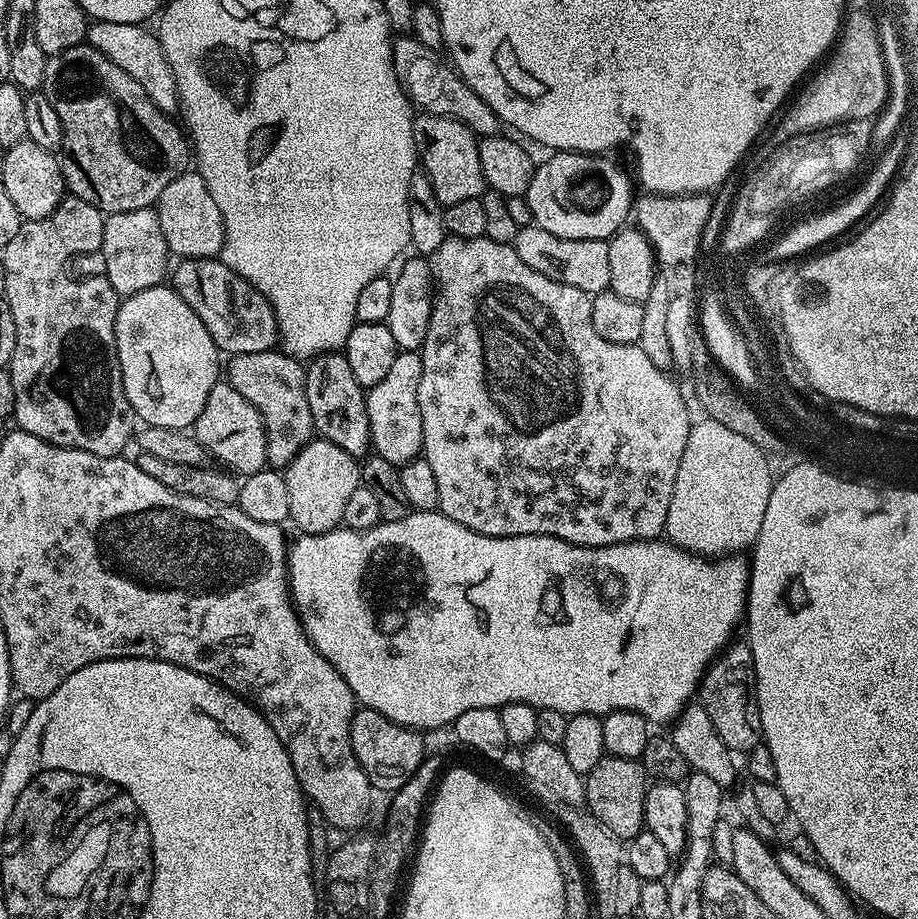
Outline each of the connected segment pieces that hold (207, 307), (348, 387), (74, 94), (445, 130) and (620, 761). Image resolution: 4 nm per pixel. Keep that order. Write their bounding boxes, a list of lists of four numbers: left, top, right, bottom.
[[170,258,280,356],[304,351,372,458],[42,42,190,214],[413,114,486,206],[584,755,648,842]]

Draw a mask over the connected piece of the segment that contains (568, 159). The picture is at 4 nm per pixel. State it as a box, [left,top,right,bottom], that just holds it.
[526,150,634,240]

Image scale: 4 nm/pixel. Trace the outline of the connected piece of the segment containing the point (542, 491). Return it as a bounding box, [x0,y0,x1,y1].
[418,236,694,548]

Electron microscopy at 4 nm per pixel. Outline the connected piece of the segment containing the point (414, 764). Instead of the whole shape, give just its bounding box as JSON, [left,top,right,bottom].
[350,706,426,794]

